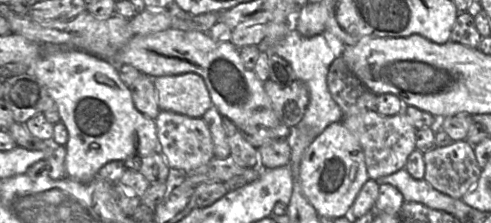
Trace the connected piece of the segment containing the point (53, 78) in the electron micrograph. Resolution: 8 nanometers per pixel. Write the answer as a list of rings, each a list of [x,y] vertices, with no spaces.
[[[63,49],[36,60],[28,67],[26,74],[32,74],[44,83],[49,96],[57,106],[60,122],[67,128],[66,176],[82,183],[89,183],[110,161],[124,162],[129,158],[142,158],[159,152],[155,120],[135,108],[131,91],[121,80],[117,66],[112,62],[78,49]]]

